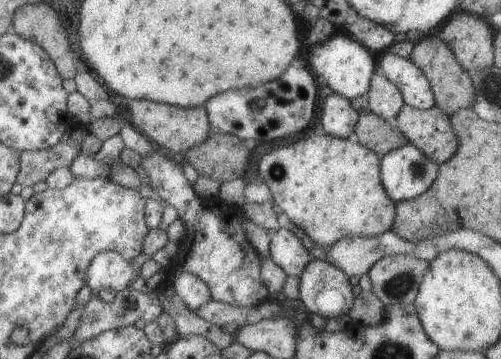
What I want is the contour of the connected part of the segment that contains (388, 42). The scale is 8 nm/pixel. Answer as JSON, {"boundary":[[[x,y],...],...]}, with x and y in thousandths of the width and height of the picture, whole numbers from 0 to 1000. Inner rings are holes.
{"boundary":[[[725,47],[713,53],[705,70],[697,70],[687,89],[717,114],[745,153],[774,145],[786,120],[788,97],[780,86]]]}

